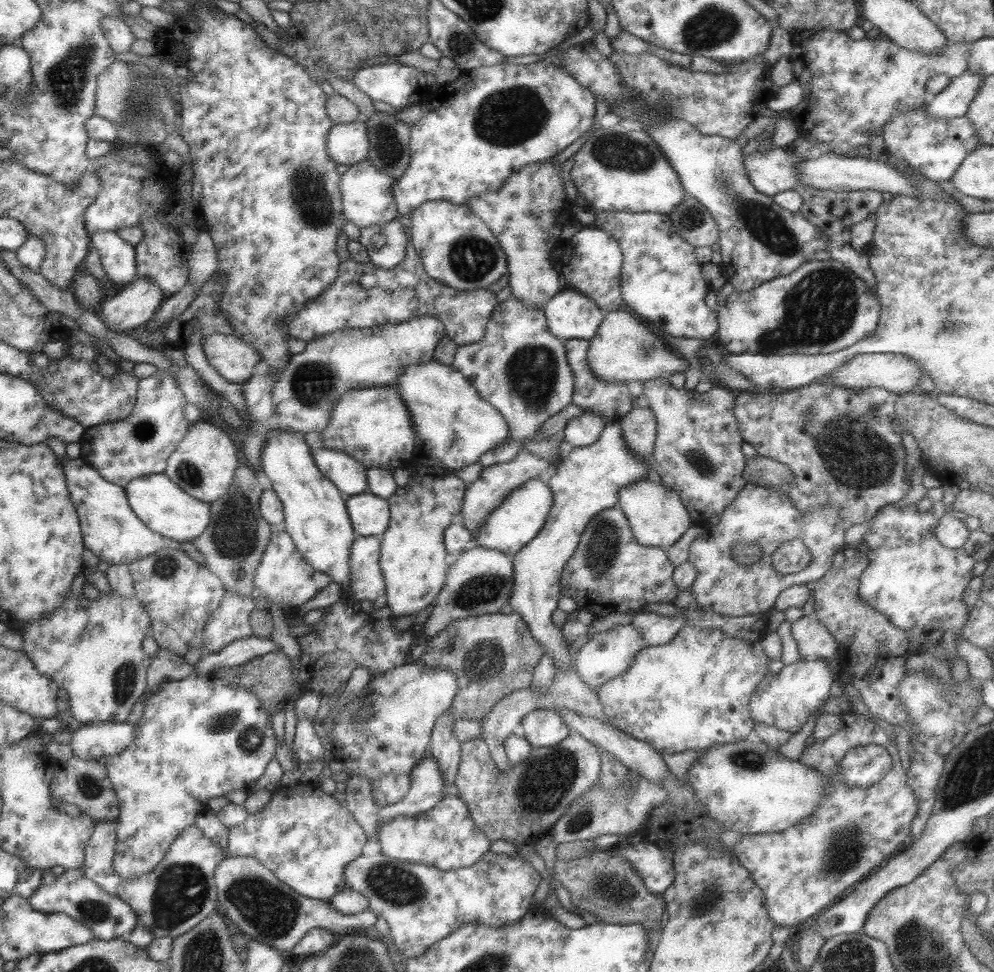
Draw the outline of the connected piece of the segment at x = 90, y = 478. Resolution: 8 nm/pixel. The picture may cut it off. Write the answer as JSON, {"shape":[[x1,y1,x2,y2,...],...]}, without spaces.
{"shape":[[79,457,76,459,58,459,58,461,65,477,69,498,75,507,77,518,80,520,80,533,84,548,93,552,100,560,107,562,108,565,128,565,130,562,149,556,159,549,169,547,173,550,181,550,181,546,177,542,151,532,133,514,123,487,120,488,107,482,107,480,103,480,98,471,89,467]]}

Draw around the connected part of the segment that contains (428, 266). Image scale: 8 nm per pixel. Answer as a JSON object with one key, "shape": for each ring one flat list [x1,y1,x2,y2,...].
{"shape":[[446,200,427,201,415,208,410,216,408,242,419,255,426,276,460,291,483,289,498,280,506,272,506,256,500,250,487,226,469,212,465,205,450,204]]}

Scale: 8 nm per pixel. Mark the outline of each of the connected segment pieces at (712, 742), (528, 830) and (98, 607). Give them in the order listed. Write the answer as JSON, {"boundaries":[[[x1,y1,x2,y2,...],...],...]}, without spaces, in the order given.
{"boundaries":[[[686,624,671,642,661,646,644,646,635,655,628,670,603,683,595,696,601,706,601,714,611,727,650,744,656,752,671,755,686,750,705,750,752,737,749,700,759,681,769,674,769,659,759,641,729,638,716,628,699,629]],[[576,732,568,735,554,746,532,748,529,756,521,764,509,765,506,771,500,771,491,760,485,742,481,739,460,742,459,765,454,778,454,795,461,799,467,807,468,815,475,827,492,843,503,840,515,846,532,845,543,834,552,831,559,816,563,816,570,808,571,802,596,786,600,773,601,757,599,750,588,740]],[[110,590,100,593,97,600,87,600,82,595,64,594,64,602,46,618,36,620,19,629,23,654,34,664,35,670,50,678,59,688,65,690,69,697,68,713,74,723,119,723,124,722,131,707,145,693,146,668,148,658,141,648,144,634,149,632,149,619,144,608,135,598,127,600]]]}

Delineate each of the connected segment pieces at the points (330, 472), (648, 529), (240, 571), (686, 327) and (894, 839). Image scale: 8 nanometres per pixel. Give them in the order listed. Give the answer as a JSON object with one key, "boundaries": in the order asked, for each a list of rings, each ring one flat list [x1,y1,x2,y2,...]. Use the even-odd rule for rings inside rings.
{"boundaries":[[[321,448,312,457,319,472,346,498,366,492,366,468,344,452]],[[647,478,635,481,623,489,620,488,616,506,626,516,636,543,644,547,669,548,695,521,695,517,688,513,675,492,663,484,649,482]],[[238,464,232,477,226,492,208,504,210,523,191,543,203,556,204,567,220,580,225,592,247,596,254,593,252,576,272,528,261,518,258,509,263,490,259,487,253,470]],[[626,211,592,213,595,218,591,228,603,230,622,252,619,288,623,307,629,306,642,322,665,335,711,343,716,313,703,301,711,288,700,274,702,264,695,259,695,248,671,229,669,216]],[[854,712,839,716,841,727,829,738,815,740,809,747,805,747,799,756,799,763,814,768,822,778,826,778,828,787,819,799,818,805,797,824,781,830,779,833,763,833,749,836,742,835,739,842,731,849,734,857,747,869,751,880,760,888,764,896,764,907,767,916,777,926,793,928,799,924,807,924,823,909,836,903,847,888,854,888,873,870,881,867,899,853,908,842,909,827,913,815,917,810,918,800,914,792,907,786,906,773,900,765,896,745,889,741,885,732,872,720,856,715],[873,744,885,749,892,761,892,767,879,782,867,788,850,787,836,772,839,761,851,748]]]}

